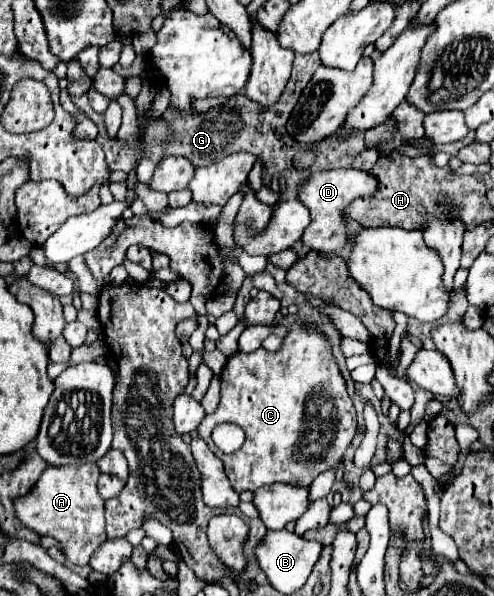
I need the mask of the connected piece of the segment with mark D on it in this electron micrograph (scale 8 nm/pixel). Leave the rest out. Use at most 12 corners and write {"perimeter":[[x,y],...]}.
{"perimeter":[[355,168],[305,178],[297,198],[311,212],[301,242],[331,254],[347,244],[343,210],[377,192]]}

